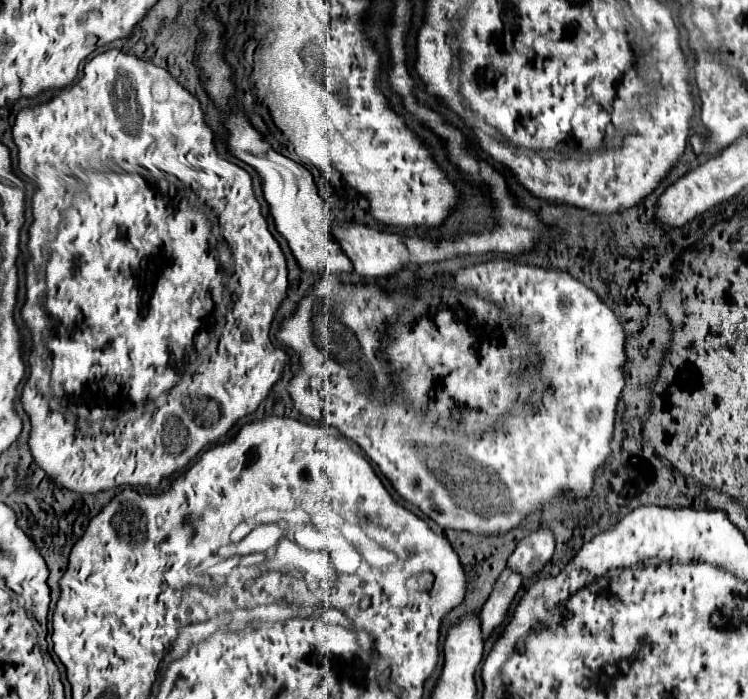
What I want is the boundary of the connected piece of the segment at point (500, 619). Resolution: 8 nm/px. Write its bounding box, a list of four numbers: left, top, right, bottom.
[480,569,522,641]

